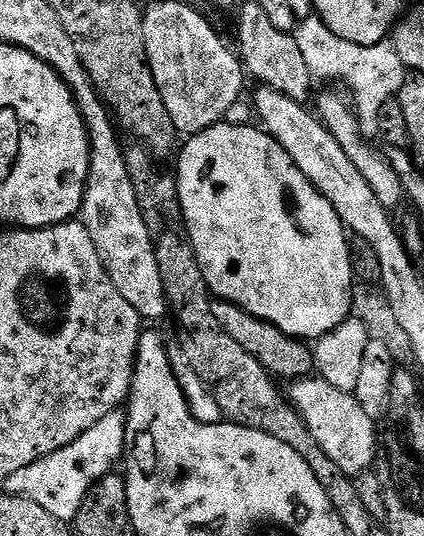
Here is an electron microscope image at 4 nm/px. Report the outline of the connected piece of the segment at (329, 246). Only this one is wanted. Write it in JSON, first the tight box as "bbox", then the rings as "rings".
{"bbox":[176,124,356,340],"rings":[[[219,124],[191,133],[187,138],[190,139],[187,140],[186,147],[183,148],[182,155],[178,158],[178,170],[176,169],[178,195],[186,227],[192,240],[192,248],[196,248],[196,260],[200,260],[200,268],[204,272],[204,280],[208,284],[211,295],[223,302],[236,304],[252,316],[263,318],[286,334],[303,340],[319,340],[350,318],[354,306],[353,290],[356,279],[350,263],[348,230],[342,224],[340,216],[337,215],[336,208],[332,208],[332,204],[328,204],[328,200],[324,200],[322,193],[306,179],[304,172],[300,172],[300,168],[292,164],[288,152],[284,152],[284,148],[280,148],[276,139],[254,124],[248,126]]]}

